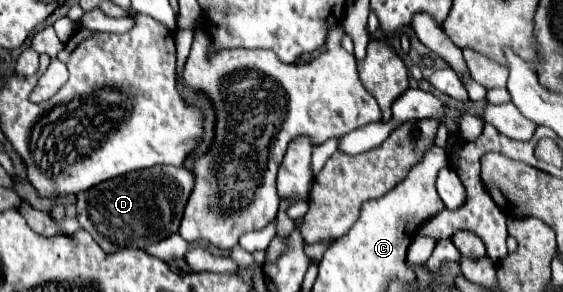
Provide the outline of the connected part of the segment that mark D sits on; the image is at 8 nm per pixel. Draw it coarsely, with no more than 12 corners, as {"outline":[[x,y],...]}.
{"outline":[[154,166],[80,192],[106,254],[178,232],[196,176]]}

